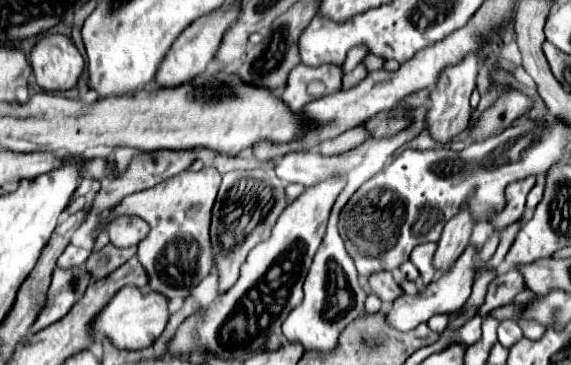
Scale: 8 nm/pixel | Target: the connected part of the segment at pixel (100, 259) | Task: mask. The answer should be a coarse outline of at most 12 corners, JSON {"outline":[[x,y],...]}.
{"outline":[[108,243],[88,257],[94,279],[110,275],[124,265],[136,247],[118,249]]}

